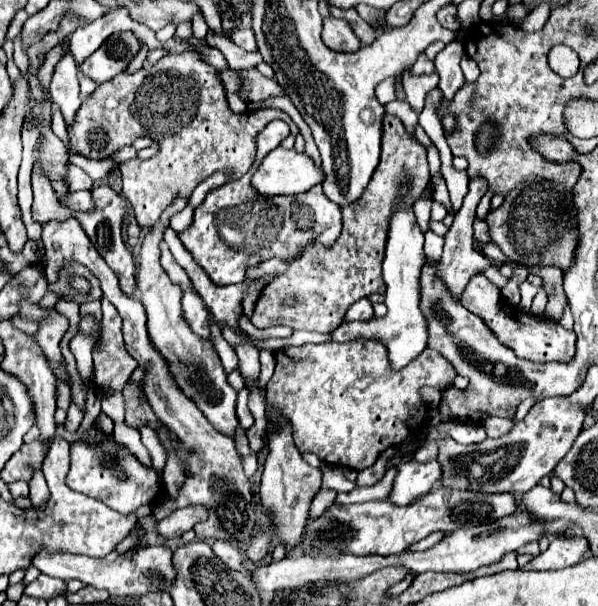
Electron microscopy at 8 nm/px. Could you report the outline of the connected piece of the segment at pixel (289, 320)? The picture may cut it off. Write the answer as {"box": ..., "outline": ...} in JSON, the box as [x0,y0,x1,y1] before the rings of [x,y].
{"box":[254,115,430,333],"outline":[[[386,115],[380,163],[360,199],[340,207],[340,237],[328,247],[320,243],[308,245],[304,253],[288,265],[288,271],[276,277],[260,293],[254,307],[254,327],[264,329],[272,325],[288,325],[292,329],[330,333],[344,323],[344,315],[352,303],[372,293],[384,293],[386,285],[380,265],[384,261],[390,215],[398,203],[400,185],[408,185],[406,205],[414,205],[428,183],[430,171],[426,147],[406,133],[402,121],[396,115]]]}

